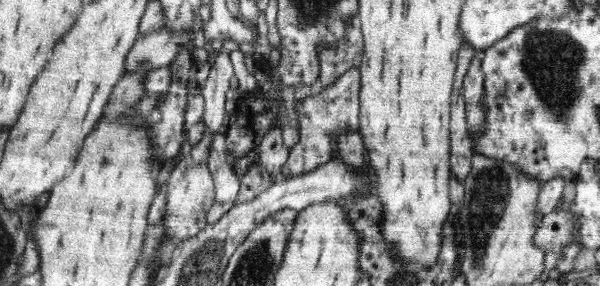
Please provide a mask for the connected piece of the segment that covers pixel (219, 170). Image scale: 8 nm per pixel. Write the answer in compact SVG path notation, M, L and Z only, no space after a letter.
M222 131L211 135L208 167L213 175L214 201L236 203L240 181L235 174L230 156L226 155L226 136Z

